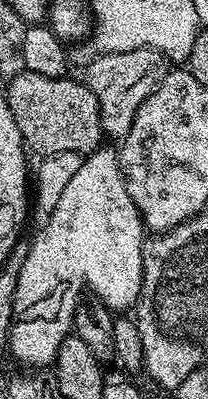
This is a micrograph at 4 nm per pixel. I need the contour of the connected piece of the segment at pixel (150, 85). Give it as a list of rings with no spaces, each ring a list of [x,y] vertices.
[[[131,49],[127,53],[98,54],[85,67],[83,82],[95,95],[101,114],[101,130],[114,141],[120,140],[131,129],[139,105],[156,89],[167,70],[167,60],[155,49]]]

